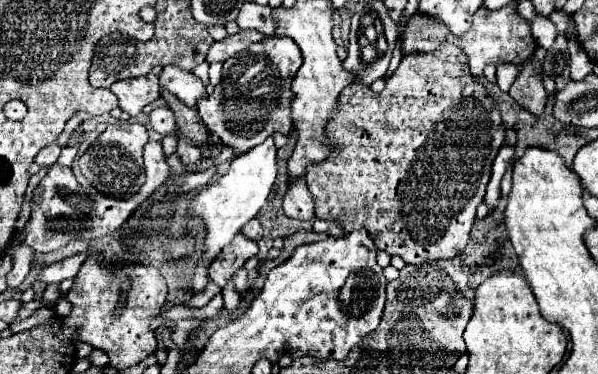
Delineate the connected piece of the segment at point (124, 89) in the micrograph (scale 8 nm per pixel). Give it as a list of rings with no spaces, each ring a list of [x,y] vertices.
[[[153,68],[147,76],[127,78],[115,82],[109,90],[119,98],[119,108],[129,116],[137,116],[145,104],[151,104],[159,98],[159,72],[161,68]]]

